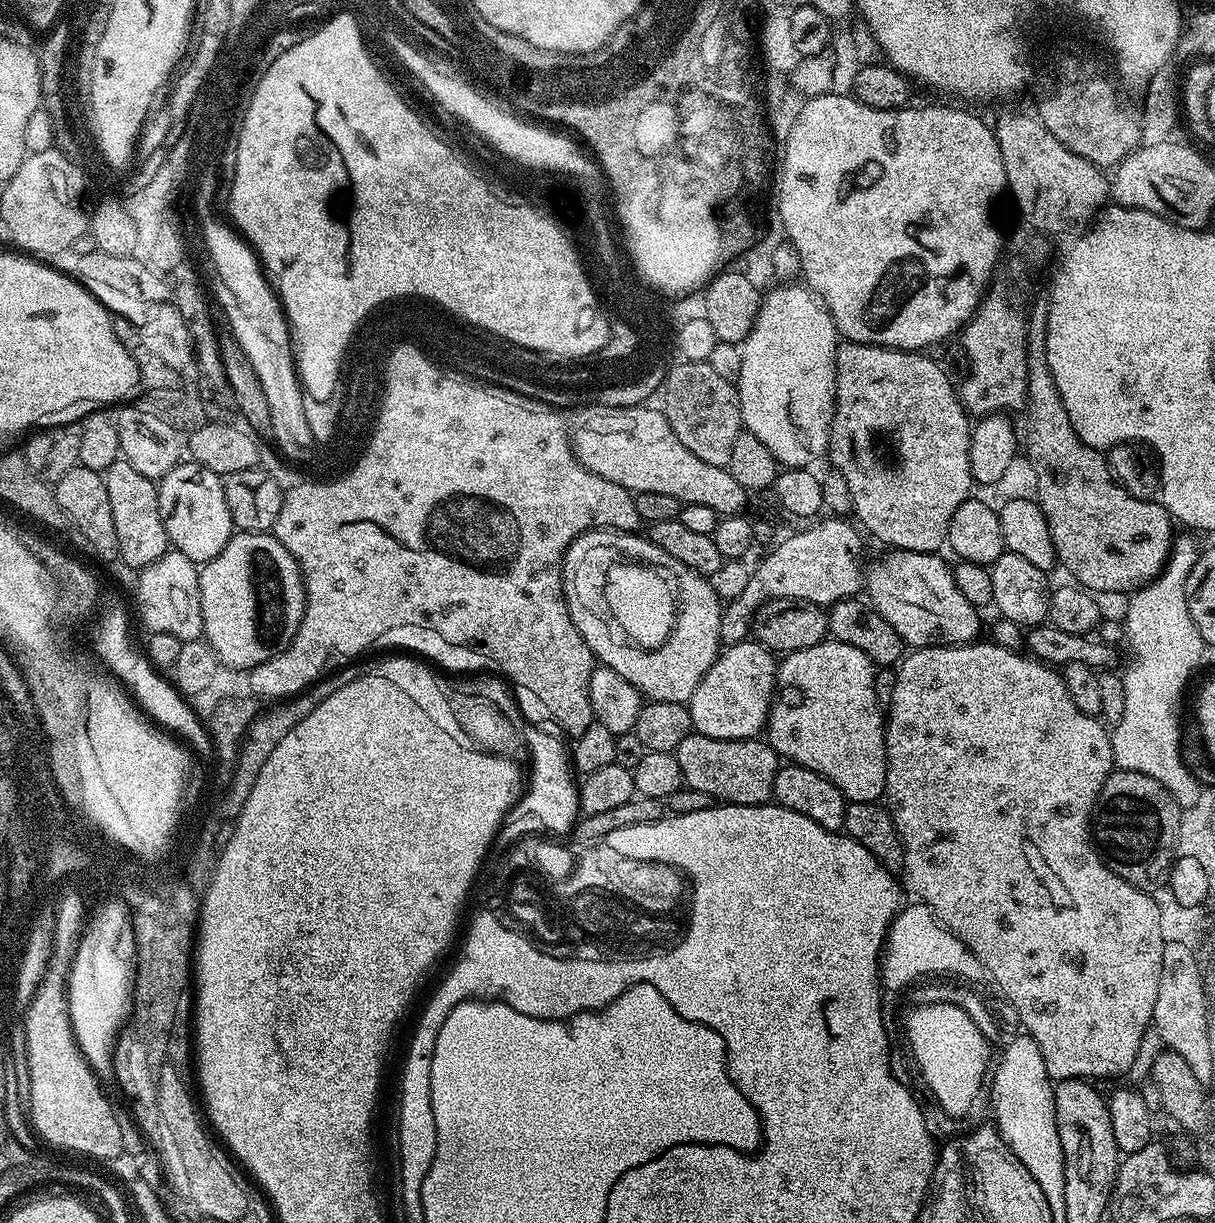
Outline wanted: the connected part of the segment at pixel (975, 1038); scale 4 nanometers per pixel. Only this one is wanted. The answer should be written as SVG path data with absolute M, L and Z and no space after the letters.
M950 1003L924 1004L921 1012L912 1018L910 1037L916 1044L925 1085L929 1093L934 1094L941 1111L948 1115L949 1112L970 1110L974 1092L980 1092L978 1082L984 1076L982 1067L990 1063L990 1042L978 1030L974 1020L965 1010Z

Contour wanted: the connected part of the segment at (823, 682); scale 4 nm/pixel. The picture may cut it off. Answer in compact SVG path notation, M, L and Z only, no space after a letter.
M826 638L818 646L787 653L776 669L776 694L768 711L766 740L776 755L785 761L822 774L844 795L845 801L876 802L884 795L886 786L886 746L884 729L886 716L882 704L876 701L876 672L873 662L842 642Z

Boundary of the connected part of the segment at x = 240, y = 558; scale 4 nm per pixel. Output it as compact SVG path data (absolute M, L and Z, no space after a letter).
M237 531L230 542L226 542L222 554L200 568L203 639L226 667L239 670L257 668L290 646L304 617L305 599L304 577L290 550L269 533Z

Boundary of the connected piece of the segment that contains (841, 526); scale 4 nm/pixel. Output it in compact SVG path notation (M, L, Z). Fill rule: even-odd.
M844 518L824 519L809 523L804 526L809 528L786 537L780 545L777 543L771 549L773 552L757 568L751 569L746 590L723 605L720 613L721 645L749 639L756 611L771 600L809 600L811 604L831 606L839 600L855 597L861 591L860 555L864 552L864 544L860 541L861 529Z

